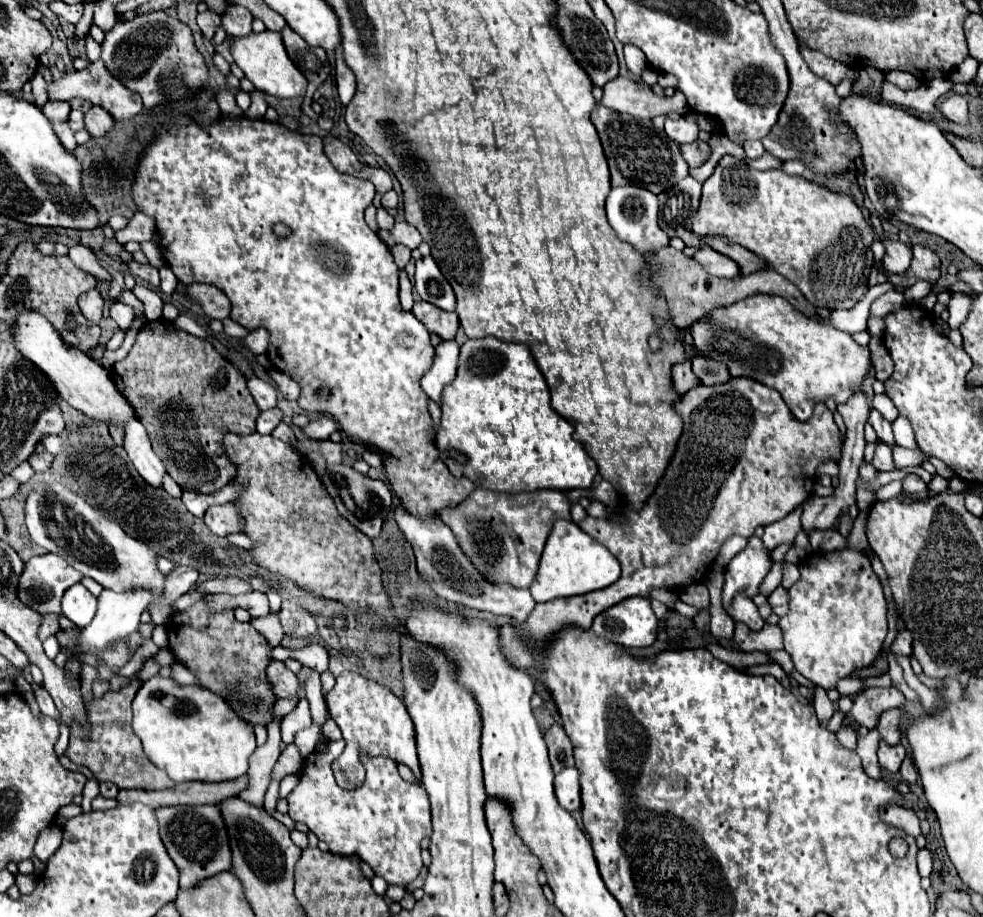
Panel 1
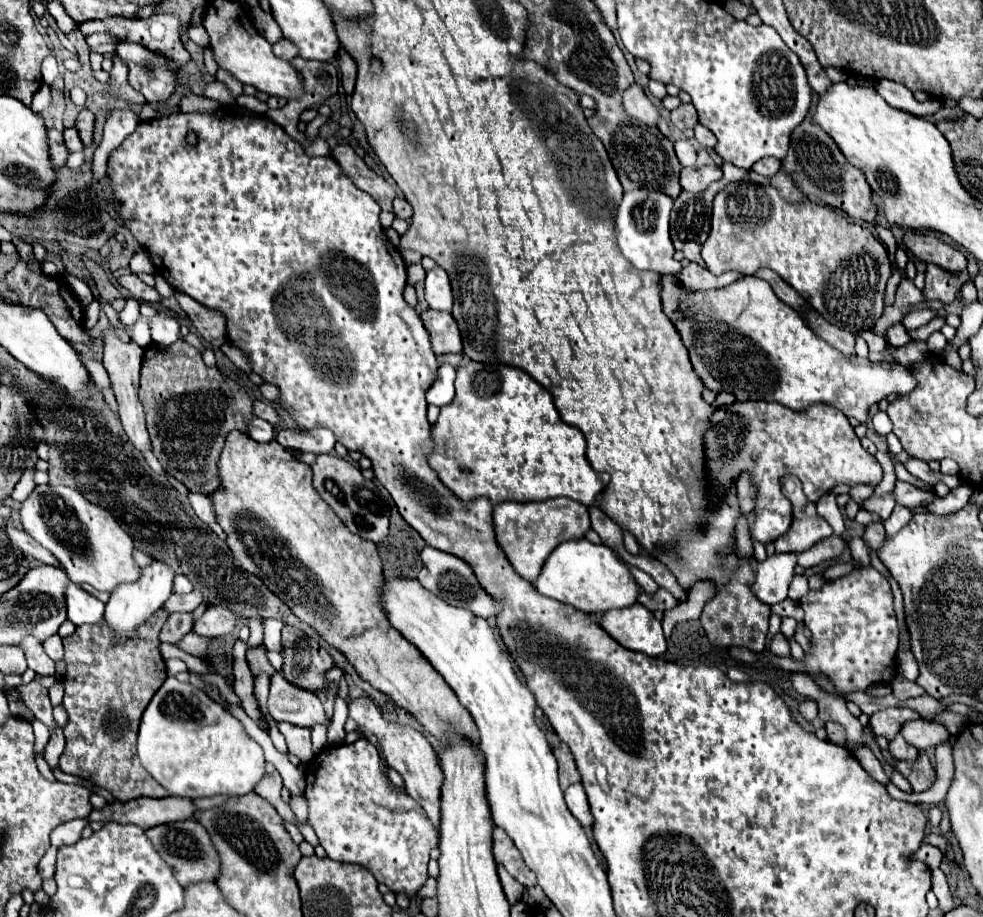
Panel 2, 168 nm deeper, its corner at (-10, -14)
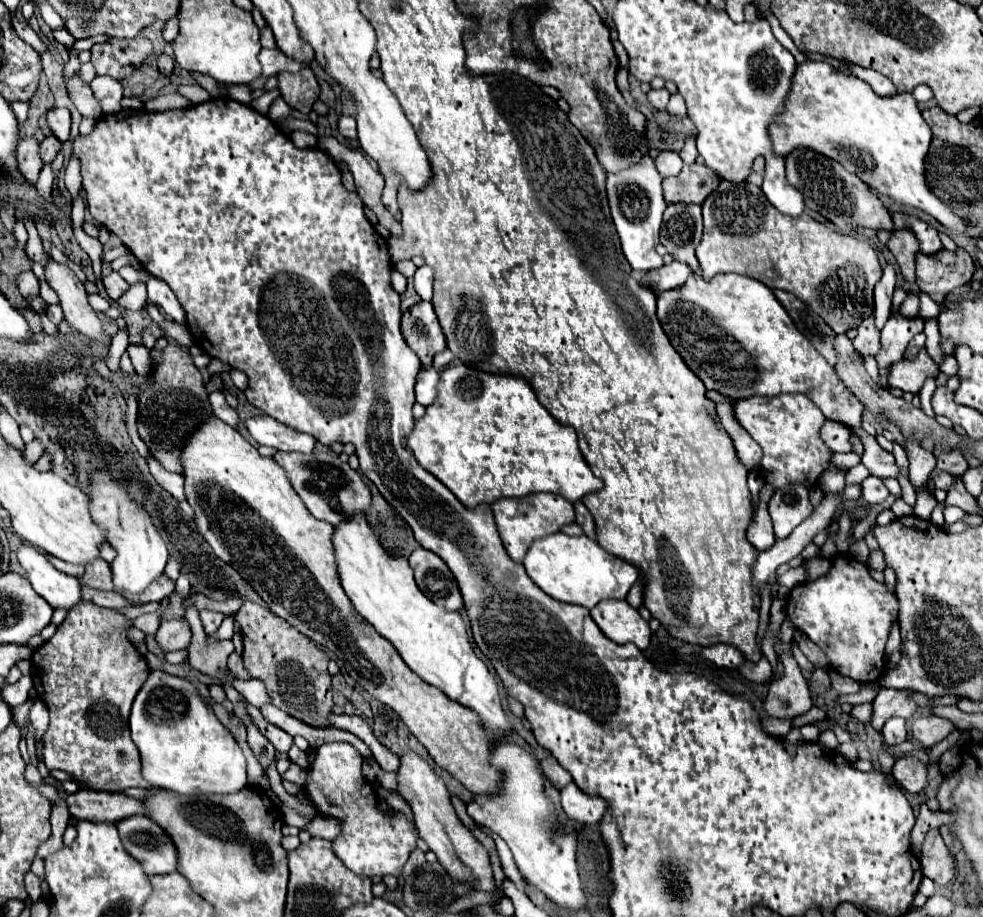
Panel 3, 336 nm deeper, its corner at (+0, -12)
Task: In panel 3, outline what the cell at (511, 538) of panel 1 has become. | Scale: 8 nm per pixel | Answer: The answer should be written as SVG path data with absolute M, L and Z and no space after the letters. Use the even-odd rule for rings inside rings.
M534 493L520 499L498 499L496 503L492 503L492 511L494 511L494 519L498 525L498 533L504 543L504 549L510 555L510 559L516 563L522 563L524 555L528 553L530 545L536 539L558 533L564 525L570 525L576 521L574 505L564 497L550 495L550 493Z

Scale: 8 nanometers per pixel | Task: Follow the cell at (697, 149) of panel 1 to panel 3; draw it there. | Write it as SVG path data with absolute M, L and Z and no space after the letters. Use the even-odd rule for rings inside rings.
M684 165L680 175L664 179L664 197L668 203L704 203L704 199L718 187L720 177L706 165Z

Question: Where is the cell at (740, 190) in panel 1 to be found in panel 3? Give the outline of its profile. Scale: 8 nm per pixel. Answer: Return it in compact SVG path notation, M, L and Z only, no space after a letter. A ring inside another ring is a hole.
M720 181L718 189L710 193L710 197L706 197L706 201L702 203L702 215L704 235L700 245L696 247L696 257L702 269L700 275L706 281L718 273L750 275L768 287L794 293L798 299L810 305L810 309L818 313L834 333L846 333L848 329L858 327L866 317L872 315L872 289L882 277L882 265L878 261L876 249L870 243L836 233L806 213L802 213L800 217L782 215L778 209L770 205L762 189L748 181Z

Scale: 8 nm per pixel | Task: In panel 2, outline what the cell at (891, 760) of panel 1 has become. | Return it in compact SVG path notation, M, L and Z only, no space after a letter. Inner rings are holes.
M898 733L898 735L890 741L890 753L892 753L892 757L896 757L896 759L904 761L904 759L916 759L918 749L916 749L916 747L912 747L910 743L906 743L906 741L904 741L904 737Z

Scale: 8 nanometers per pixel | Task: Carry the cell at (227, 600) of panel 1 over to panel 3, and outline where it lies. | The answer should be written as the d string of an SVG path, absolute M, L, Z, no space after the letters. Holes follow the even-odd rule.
M170 619L170 621L162 621L156 633L156 641L164 651L178 651L188 647L190 635L192 635L192 629L186 619Z

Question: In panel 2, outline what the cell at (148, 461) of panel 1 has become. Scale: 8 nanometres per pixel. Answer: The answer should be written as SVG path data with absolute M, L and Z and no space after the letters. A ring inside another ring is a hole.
M108 327L102 331L104 337L104 369L108 371L108 377L112 381L112 389L116 395L116 403L118 403L118 415L122 419L124 431L130 437L130 441L134 443L136 449L144 451L150 447L150 437L146 431L146 421L144 421L144 411L142 411L142 403L138 401L138 385L140 385L140 367L142 367L142 347L128 341L124 343L118 335L114 327Z

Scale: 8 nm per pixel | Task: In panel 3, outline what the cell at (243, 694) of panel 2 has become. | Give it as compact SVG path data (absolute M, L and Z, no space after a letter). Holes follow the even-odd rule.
M202 611L202 613L200 613L200 619L202 619L202 623L204 623L206 633L216 635L216 631L218 631L224 615L222 615L222 613L214 613L214 611Z

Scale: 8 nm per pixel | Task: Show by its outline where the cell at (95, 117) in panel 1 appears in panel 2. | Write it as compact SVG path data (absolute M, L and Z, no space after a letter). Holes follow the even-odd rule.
M80 111L78 117L76 117L76 125L78 129L78 135L82 139L84 145L90 145L92 143L92 131L94 131L94 115L90 111Z

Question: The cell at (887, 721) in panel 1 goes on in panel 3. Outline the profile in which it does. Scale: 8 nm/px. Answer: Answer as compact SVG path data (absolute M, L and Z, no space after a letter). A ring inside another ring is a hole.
M922 715L912 723L912 737L926 749L940 743L944 737L948 737L950 731L954 731L954 725L948 719L940 719L936 715Z

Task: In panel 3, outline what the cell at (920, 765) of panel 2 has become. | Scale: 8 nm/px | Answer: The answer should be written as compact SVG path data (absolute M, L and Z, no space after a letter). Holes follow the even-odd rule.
M912 755L900 757L894 763L892 775L908 793L920 793L928 783L928 765Z

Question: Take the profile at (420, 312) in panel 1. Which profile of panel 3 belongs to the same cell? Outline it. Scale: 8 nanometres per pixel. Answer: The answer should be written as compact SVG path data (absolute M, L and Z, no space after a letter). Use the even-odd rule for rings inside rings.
M420 301L406 309L402 315L402 333L408 347L420 357L422 365L430 365L432 357L446 349L446 337L432 303Z

